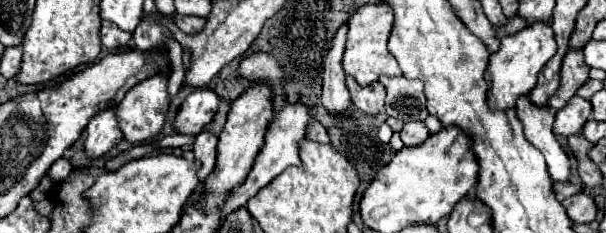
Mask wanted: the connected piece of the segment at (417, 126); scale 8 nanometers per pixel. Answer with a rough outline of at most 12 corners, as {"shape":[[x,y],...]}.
{"shape":[[408,122],[400,132],[404,146],[418,146],[428,136],[424,122]]}

